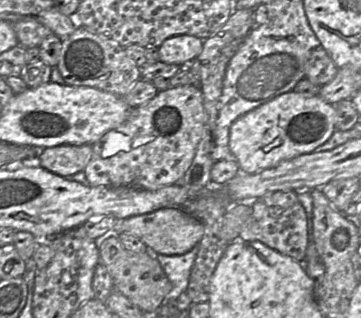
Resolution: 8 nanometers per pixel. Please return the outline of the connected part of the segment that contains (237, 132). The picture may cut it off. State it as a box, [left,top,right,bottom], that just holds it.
[229,91,336,174]

